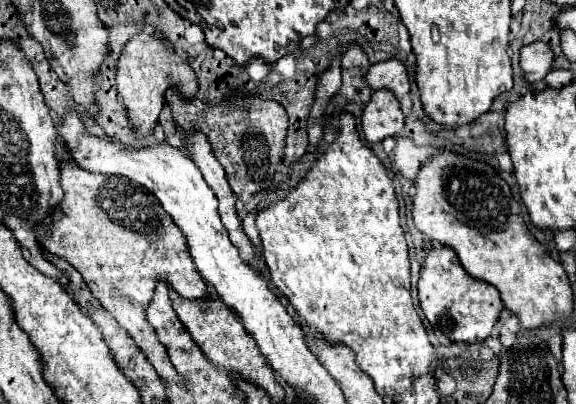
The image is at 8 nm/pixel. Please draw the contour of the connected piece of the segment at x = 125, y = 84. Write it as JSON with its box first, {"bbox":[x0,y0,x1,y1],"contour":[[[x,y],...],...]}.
{"bbox":[116,32,198,134],"contour":[[[154,32],[134,34],[116,64],[116,88],[124,106],[128,108],[128,120],[138,134],[150,134],[158,124],[158,114],[164,104],[164,92],[176,86],[178,92],[188,100],[198,92],[198,82],[192,66],[182,58],[168,40],[158,38]]]}

